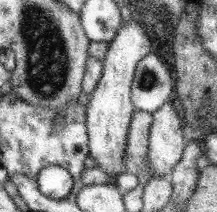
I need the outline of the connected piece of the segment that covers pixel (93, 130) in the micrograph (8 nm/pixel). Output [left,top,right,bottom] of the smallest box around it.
[87,18,152,185]

